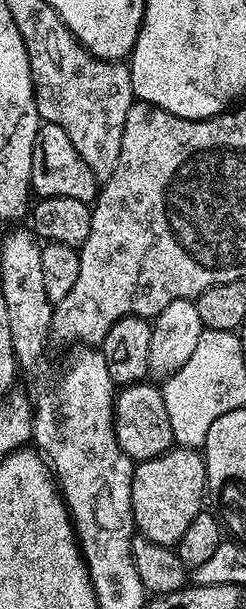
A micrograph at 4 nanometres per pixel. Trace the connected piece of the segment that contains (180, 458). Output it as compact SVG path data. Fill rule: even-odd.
M173 447L132 470L132 510L139 534L155 545L175 547L190 522L205 508L204 489L209 488L204 454L200 449Z

